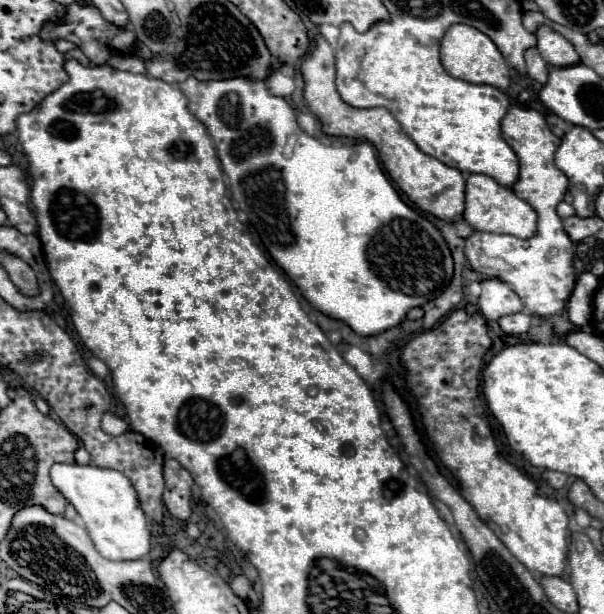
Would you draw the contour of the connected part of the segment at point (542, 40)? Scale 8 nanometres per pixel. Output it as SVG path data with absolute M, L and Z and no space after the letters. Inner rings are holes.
M540 24L536 30L536 48L542 58L554 66L570 66L580 62L574 46L560 32L554 32L546 24Z

